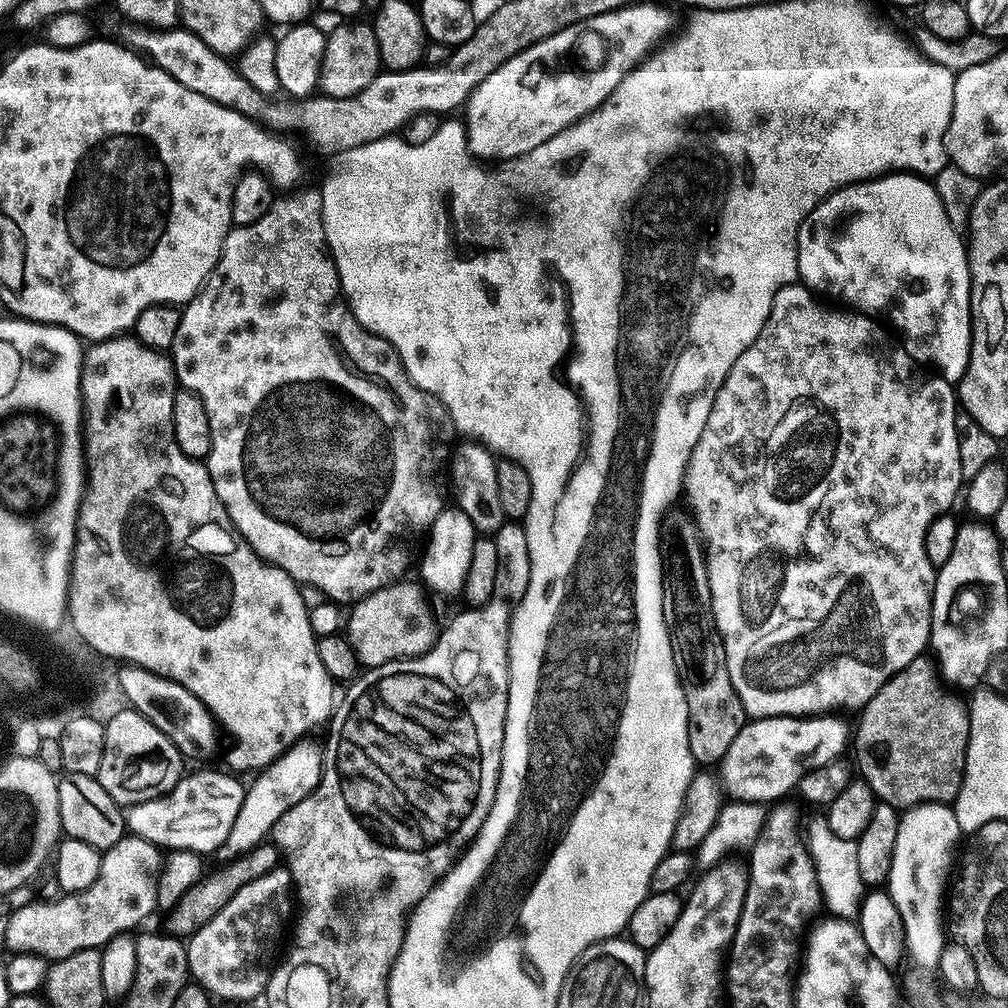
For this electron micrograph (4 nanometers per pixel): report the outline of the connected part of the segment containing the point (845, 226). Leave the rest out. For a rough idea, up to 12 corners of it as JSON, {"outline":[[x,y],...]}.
{"outline":[[885,174],[802,222],[799,279],[959,382],[963,235],[935,183]]}

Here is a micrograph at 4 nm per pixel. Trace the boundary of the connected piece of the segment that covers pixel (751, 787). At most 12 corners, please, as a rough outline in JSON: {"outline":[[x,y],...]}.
{"outline":[[836,714],[761,716],[718,765],[733,801],[771,805],[845,755]]}

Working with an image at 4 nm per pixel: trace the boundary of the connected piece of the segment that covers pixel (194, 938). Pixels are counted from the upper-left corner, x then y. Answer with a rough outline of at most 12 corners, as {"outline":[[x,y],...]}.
{"outline":[[287,867],[239,885],[187,937],[191,979],[217,1001],[263,997]]}

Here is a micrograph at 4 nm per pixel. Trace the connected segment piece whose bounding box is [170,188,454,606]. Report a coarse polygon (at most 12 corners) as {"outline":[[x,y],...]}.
{"outline":[[312,188],[233,226],[179,387],[228,521],[348,606],[446,507],[444,405]]}

